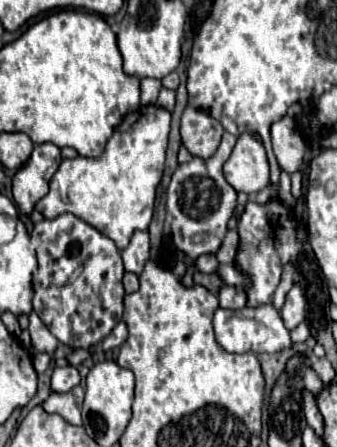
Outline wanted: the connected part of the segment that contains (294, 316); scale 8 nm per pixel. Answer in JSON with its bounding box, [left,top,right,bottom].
[280,284,306,330]

